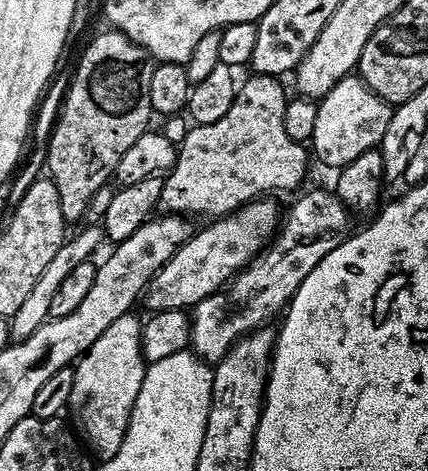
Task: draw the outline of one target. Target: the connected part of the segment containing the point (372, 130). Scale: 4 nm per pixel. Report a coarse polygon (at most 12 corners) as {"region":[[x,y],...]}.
{"region":[[359,75],[321,96],[311,151],[332,170],[383,141],[388,104]]}

